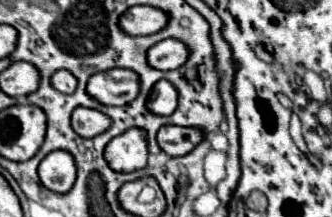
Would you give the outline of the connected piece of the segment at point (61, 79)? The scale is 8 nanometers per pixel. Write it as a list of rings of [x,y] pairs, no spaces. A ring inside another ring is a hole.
[[[56,71],[52,77],[52,85],[60,91],[60,93],[74,93],[78,79],[70,73],[70,71]]]

